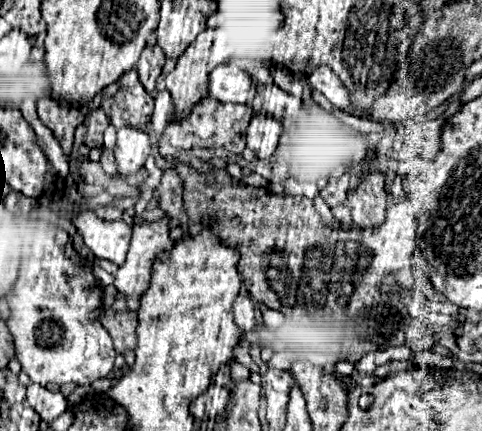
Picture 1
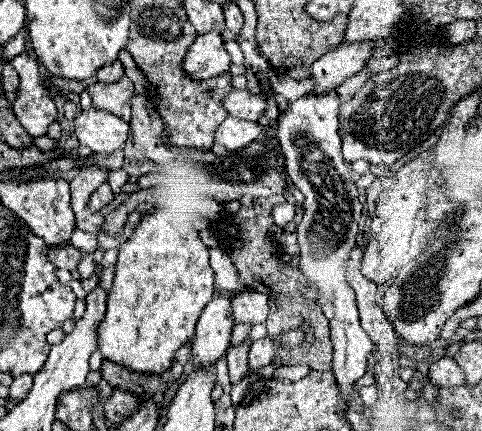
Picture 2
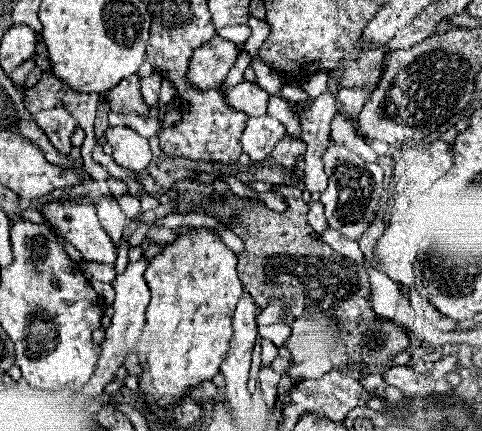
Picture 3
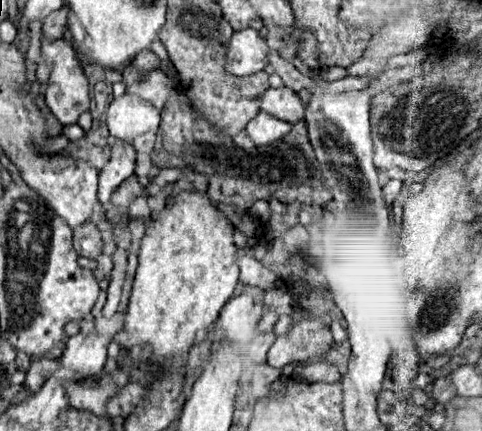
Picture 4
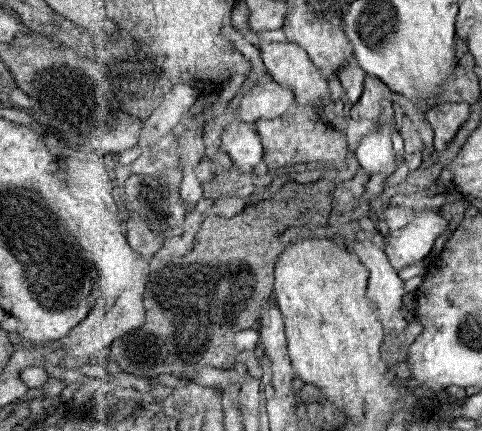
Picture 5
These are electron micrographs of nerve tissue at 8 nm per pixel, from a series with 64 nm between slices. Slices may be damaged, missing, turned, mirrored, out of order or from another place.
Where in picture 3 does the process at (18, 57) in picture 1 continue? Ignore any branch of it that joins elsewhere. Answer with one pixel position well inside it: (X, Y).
(17, 45)

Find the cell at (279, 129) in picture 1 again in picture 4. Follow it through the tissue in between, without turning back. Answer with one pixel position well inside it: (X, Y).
(265, 128)

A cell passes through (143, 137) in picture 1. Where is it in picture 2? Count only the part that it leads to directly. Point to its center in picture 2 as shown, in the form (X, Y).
(104, 133)

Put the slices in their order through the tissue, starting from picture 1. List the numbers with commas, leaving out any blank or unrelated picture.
1, 5, 3, 2, 4

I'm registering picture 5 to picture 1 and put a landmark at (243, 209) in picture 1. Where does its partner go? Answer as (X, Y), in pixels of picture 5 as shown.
(270, 226)

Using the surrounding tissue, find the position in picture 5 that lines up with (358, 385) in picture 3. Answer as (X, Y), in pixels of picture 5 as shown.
(161, 395)

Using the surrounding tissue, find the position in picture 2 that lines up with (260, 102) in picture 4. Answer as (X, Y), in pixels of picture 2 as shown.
(228, 104)

